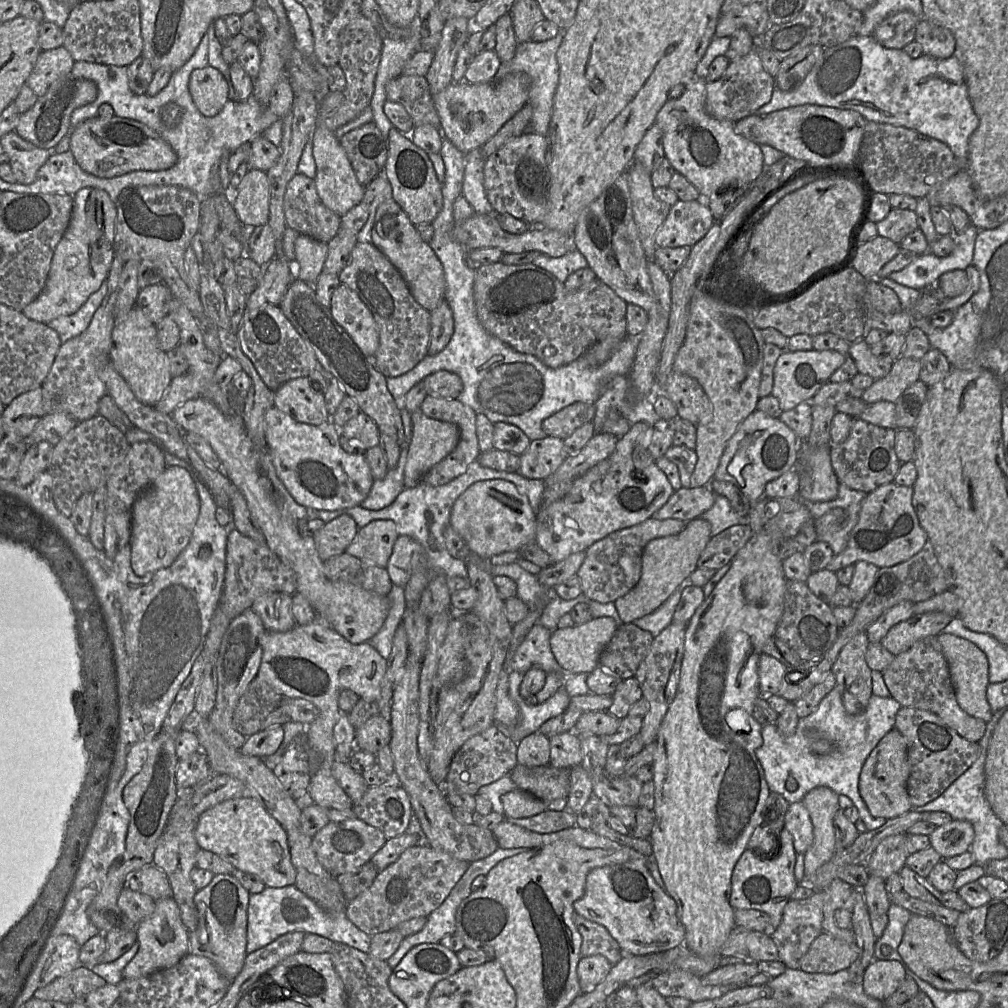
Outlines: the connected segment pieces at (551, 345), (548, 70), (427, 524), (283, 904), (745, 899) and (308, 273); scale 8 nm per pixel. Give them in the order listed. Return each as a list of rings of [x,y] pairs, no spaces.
[[[501,261],[476,265],[474,301],[482,326],[492,336],[508,344],[514,350],[534,355],[551,368],[565,366],[580,358],[592,345],[600,341],[617,341],[627,336],[627,303],[615,291],[595,278],[576,292],[569,292],[564,282],[551,272],[531,263],[507,265]]]
[[[565,28],[552,39],[546,41],[519,42],[514,58],[509,62],[502,62],[494,80],[499,80],[508,73],[524,72],[531,79],[531,86],[528,93],[528,103],[533,109],[530,126],[526,131],[533,131],[538,134],[547,135],[552,116],[554,96],[559,84],[559,63],[557,51],[565,35]]]
[[[478,460],[472,462],[465,473],[462,475],[456,477],[455,479],[451,480],[450,482],[441,485],[441,486],[430,486],[424,483],[420,483],[418,486],[414,488],[409,488],[409,489],[404,489],[395,499],[395,501],[381,509],[381,510],[367,510],[361,506],[356,506],[353,508],[348,508],[348,509],[343,509],[343,510],[338,510],[338,511],[320,511],[320,510],[315,510],[315,509],[308,509],[308,519],[313,520],[313,519],[321,519],[325,522],[325,524],[333,521],[334,519],[342,516],[342,515],[348,515],[352,517],[358,528],[362,528],[372,522],[373,520],[392,520],[397,529],[397,533],[399,535],[406,535],[418,542],[422,548],[423,548],[423,565],[418,568],[412,575],[410,581],[404,586],[396,586],[393,585],[390,594],[388,595],[389,601],[390,601],[390,606],[388,610],[388,614],[386,617],[386,620],[379,630],[379,632],[369,641],[370,645],[380,654],[380,656],[384,659],[388,659],[391,651],[392,651],[392,645],[393,645],[393,639],[395,632],[399,625],[403,621],[404,613],[406,608],[409,608],[411,606],[415,606],[415,604],[419,604],[422,593],[429,584],[429,582],[437,575],[443,575],[447,579],[452,578],[452,577],[460,577],[460,578],[468,578],[468,571],[467,567],[464,561],[459,560],[451,556],[446,548],[446,543],[451,542],[451,540],[456,540],[456,545],[457,545],[457,550],[463,548],[466,549],[468,546],[467,544],[458,536],[456,532],[453,532],[451,528],[447,528],[448,525],[450,525],[450,513],[451,509],[457,500],[457,498],[471,485],[478,481],[485,481],[485,480],[505,480],[508,482],[513,483],[518,492],[522,495],[525,495],[528,498],[529,504],[533,511],[536,514],[536,519],[537,519],[537,512],[540,510],[540,508],[543,506],[543,501],[542,501],[542,496],[543,496],[543,491],[545,488],[545,482],[544,480],[539,480],[539,479],[528,479],[522,476],[519,472],[515,473],[508,473],[508,472],[503,472],[503,471],[497,471],[491,468],[487,468],[482,466]]]
[[[294,885],[281,888],[266,886],[262,892],[250,895],[247,912],[247,954],[293,931],[317,934],[365,953],[369,952],[371,946],[371,936],[355,926],[347,918],[346,912],[329,913],[323,910]]]
[[[786,828],[780,832],[779,842],[777,854],[770,859],[765,859],[763,855],[748,848],[742,853],[733,869],[729,897],[729,903],[734,909],[754,909],[767,913],[770,917],[769,924],[775,929],[781,922],[785,905],[799,885],[794,873],[797,853],[793,837]]]
[[[304,234],[295,240],[294,277],[313,284],[324,270],[328,245]]]

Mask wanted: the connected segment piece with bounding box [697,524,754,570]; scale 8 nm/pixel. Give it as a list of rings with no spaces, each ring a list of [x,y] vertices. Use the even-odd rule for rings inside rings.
[[[737,524],[712,536],[697,561],[697,568],[717,570],[730,564],[753,534],[749,524]]]

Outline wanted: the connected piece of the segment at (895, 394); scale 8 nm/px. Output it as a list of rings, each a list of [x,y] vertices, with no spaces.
[[[901,356],[893,362],[887,376],[876,380],[863,391],[861,399],[866,404],[873,404],[878,401],[895,403],[908,387],[919,381],[920,369],[920,360]]]

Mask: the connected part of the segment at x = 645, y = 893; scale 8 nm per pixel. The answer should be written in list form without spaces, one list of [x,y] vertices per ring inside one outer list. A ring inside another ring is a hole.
[[[630,859],[591,870],[583,896],[574,902],[574,911],[607,928],[626,955],[664,952],[685,941],[675,900],[657,884],[644,860]]]

